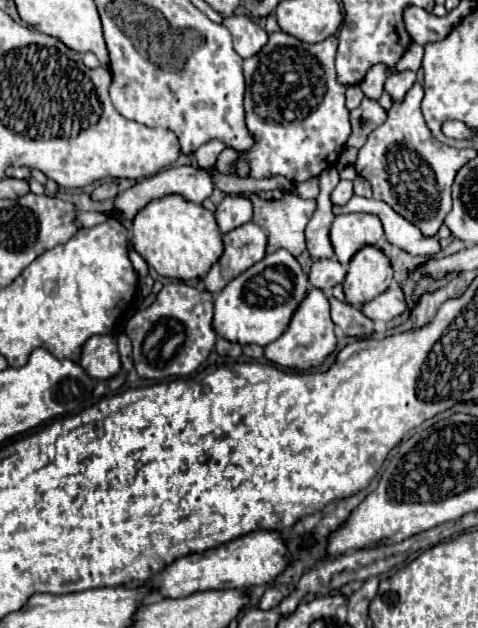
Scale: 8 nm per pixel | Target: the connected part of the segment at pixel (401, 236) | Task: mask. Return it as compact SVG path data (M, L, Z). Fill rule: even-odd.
M353 195L347 201L347 205L341 205L341 207L335 205L333 207L335 215L355 213L355 211L377 215L381 219L381 223L383 223L385 239L397 249L403 249L403 251L407 251L411 255L435 255L441 249L437 237L423 237L423 233L413 223L403 219L399 213L395 213L383 201Z

